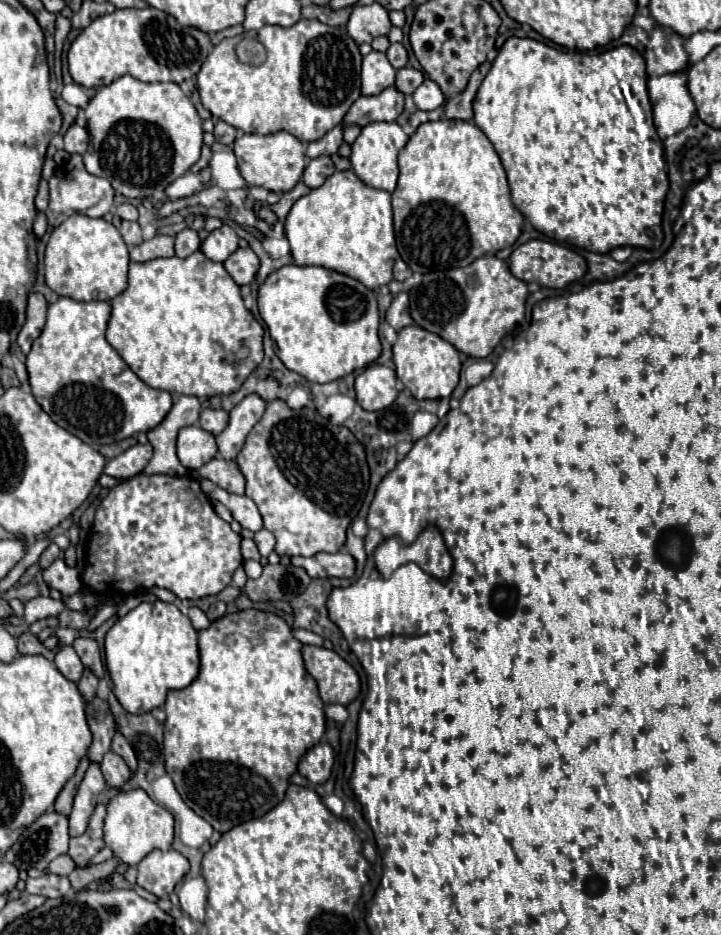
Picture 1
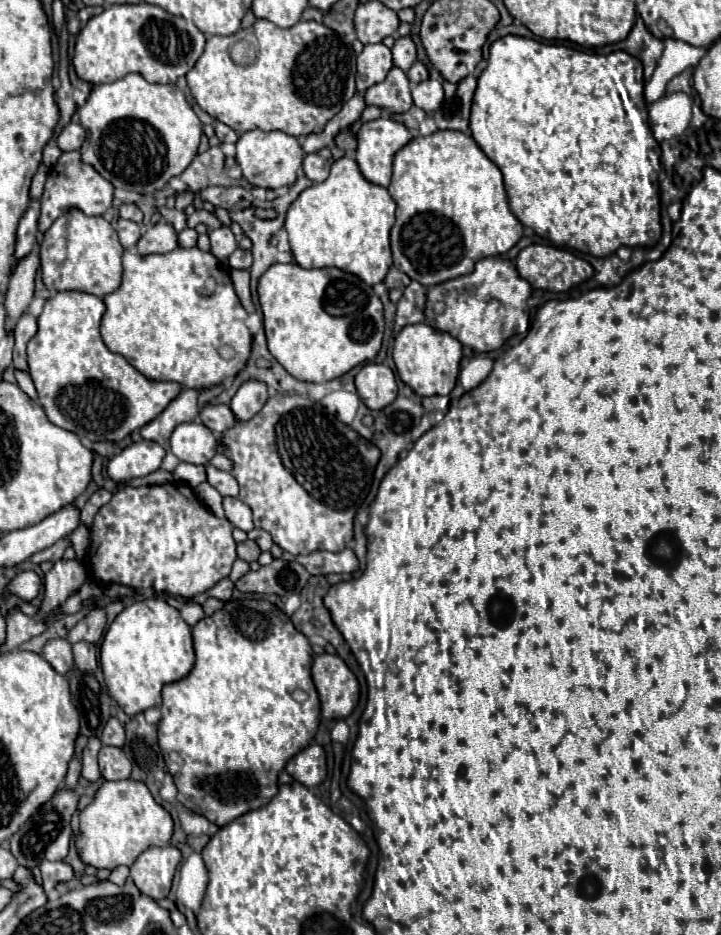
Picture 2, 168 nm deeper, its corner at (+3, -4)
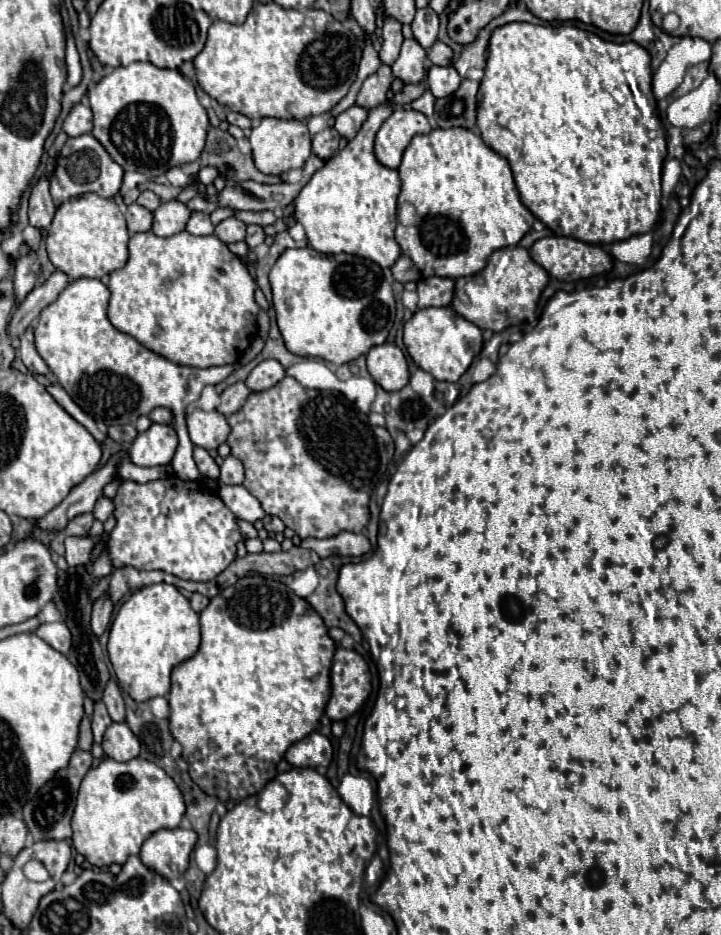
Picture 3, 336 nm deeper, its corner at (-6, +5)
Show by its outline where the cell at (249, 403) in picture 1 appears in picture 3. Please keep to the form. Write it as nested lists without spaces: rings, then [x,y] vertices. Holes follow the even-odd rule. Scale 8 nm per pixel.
[[[266,359],[262,363],[258,363],[248,379],[246,379],[246,385],[250,391],[264,391],[264,389],[270,389],[274,387],[282,377],[284,377],[284,367],[280,365],[280,361],[276,359]]]

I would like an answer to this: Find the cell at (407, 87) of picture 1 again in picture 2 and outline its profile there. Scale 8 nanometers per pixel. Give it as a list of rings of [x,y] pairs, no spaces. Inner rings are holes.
[[[415,62],[415,64],[407,70],[407,78],[409,78],[411,84],[419,84],[419,82],[423,82],[423,80],[429,78],[429,72],[427,72],[427,68],[425,68],[421,62]]]

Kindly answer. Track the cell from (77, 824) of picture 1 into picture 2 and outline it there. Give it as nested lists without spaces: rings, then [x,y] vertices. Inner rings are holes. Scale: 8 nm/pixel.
[[[89,738],[89,744],[83,752],[83,778],[89,782],[97,782],[101,778],[99,774],[99,766],[97,766],[97,754],[101,750],[101,742],[99,738]]]

